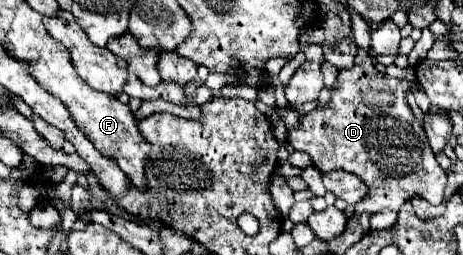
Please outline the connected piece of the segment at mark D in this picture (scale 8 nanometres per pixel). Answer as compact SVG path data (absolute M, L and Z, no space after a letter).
M358 48L354 66L350 70L340 70L330 102L302 116L298 122L298 128L292 128L288 132L288 142L292 144L292 148L306 152L314 168L318 168L320 172L332 172L332 170L352 172L370 186L370 194L360 204L356 204L358 214L362 214L364 210L374 214L382 208L400 210L400 206L412 198L412 186L424 186L422 182L416 184L418 182L416 178L424 178L422 170L426 170L426 156L422 154L426 152L430 154L430 150L424 150L428 148L428 138L424 136L420 122L416 120L410 106L406 104L406 92L410 88L412 88L412 82L408 80L398 80L386 74L380 74L374 68L370 54Z

